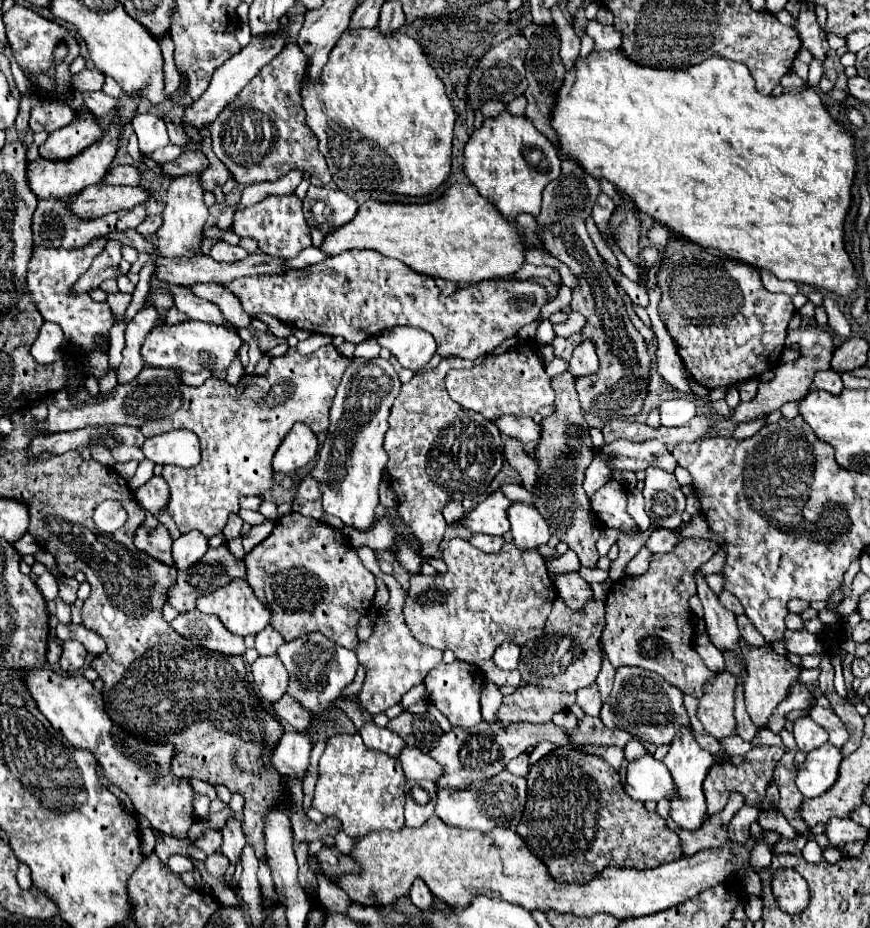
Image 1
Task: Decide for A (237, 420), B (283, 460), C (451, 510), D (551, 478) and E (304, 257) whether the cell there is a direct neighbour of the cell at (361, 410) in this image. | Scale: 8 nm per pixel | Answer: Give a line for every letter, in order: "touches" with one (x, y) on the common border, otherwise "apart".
A: touches (335, 395)
B: touches (315, 457)
C: apart
D: apart
E: apart

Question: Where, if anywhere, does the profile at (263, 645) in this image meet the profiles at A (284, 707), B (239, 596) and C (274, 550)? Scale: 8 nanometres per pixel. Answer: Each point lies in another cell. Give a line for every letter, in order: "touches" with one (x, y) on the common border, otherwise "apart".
A: apart
B: touches (262, 630)
C: touches (278, 631)

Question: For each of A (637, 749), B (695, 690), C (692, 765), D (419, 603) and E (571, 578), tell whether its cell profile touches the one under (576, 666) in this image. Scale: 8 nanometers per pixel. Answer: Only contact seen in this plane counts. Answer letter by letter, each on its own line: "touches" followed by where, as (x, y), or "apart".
A: apart
B: touches (605, 622)
C: apart
D: touches (545, 623)
E: touches (571, 607)

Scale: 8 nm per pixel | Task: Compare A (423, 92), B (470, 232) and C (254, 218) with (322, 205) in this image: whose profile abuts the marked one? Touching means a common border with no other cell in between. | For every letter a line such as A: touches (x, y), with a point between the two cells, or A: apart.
A: touches (340, 189)
B: touches (344, 223)
C: touches (304, 216)

